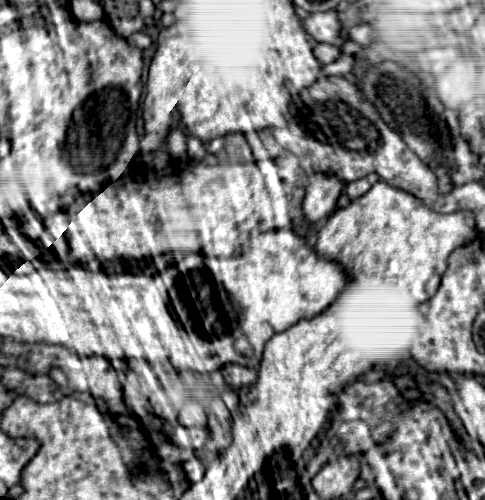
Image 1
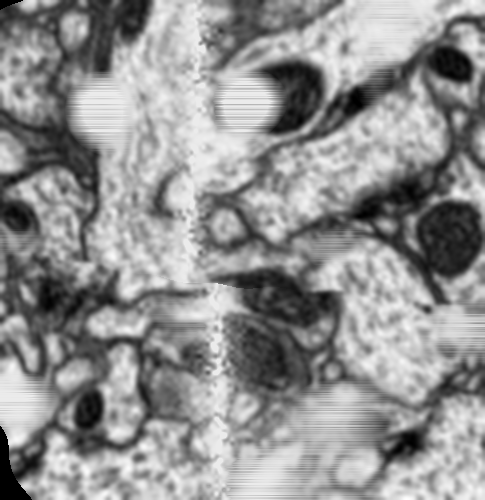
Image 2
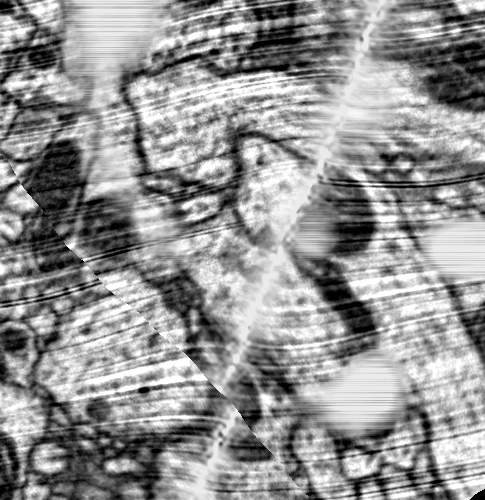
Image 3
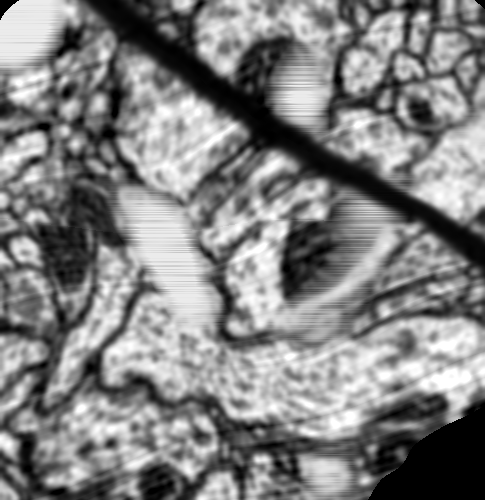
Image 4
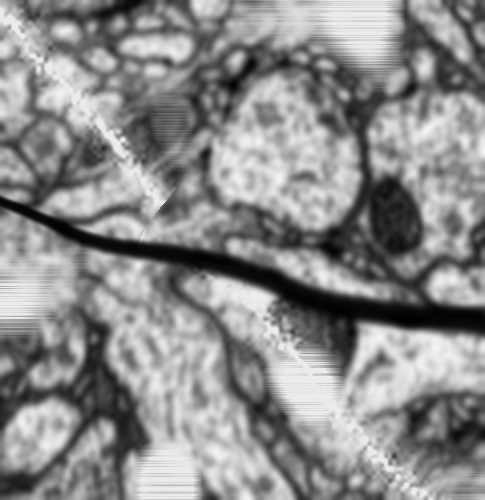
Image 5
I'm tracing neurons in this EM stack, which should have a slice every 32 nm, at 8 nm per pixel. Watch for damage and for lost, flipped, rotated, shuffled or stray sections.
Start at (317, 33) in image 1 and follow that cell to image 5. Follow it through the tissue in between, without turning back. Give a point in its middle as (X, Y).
(237, 62)

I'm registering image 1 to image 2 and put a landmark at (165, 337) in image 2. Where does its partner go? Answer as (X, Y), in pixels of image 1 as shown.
(455, 169)

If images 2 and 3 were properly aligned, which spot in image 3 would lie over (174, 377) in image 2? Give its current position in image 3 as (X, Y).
(45, 132)

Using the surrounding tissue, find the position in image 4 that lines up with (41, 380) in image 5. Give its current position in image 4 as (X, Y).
(195, 469)

